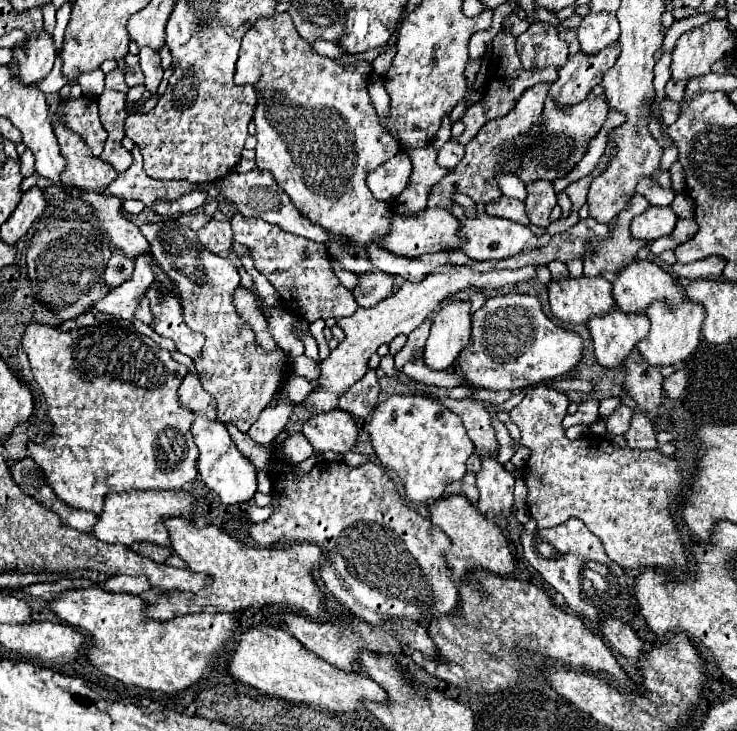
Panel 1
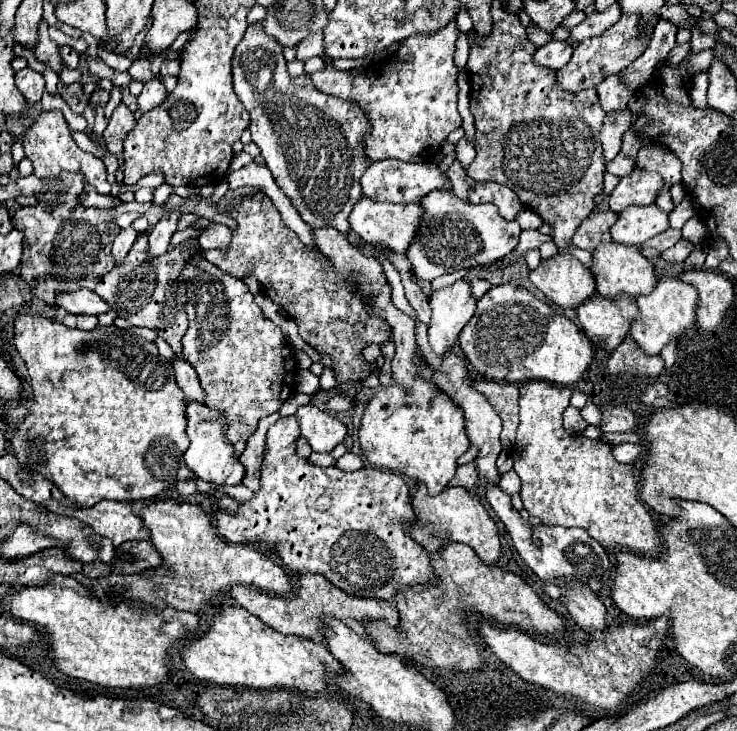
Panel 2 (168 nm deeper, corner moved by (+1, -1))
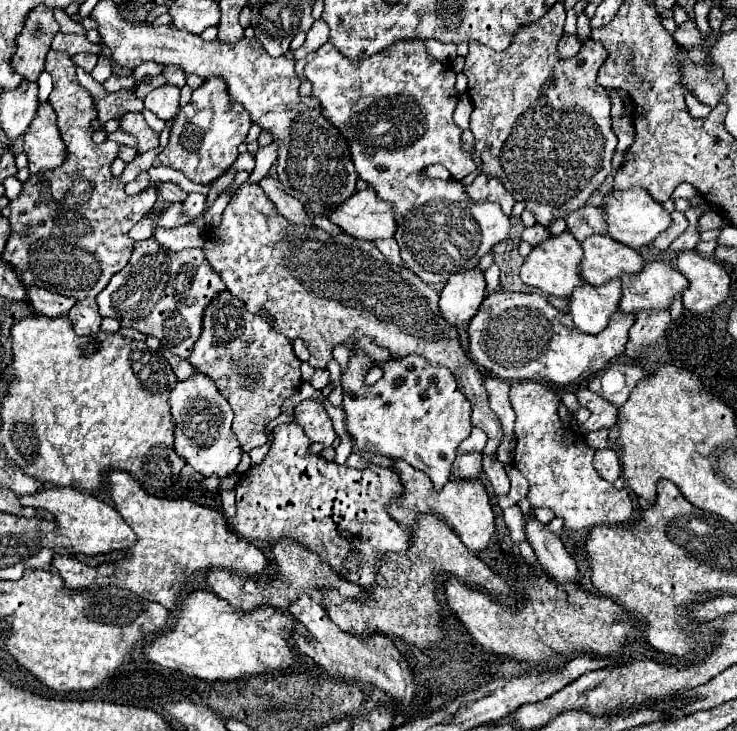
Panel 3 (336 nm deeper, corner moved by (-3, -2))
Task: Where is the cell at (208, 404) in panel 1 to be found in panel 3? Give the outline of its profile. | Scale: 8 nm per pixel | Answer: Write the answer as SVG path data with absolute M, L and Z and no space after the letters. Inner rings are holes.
M162 350L162 354L164 354L166 360L170 362L170 366L172 366L174 374L178 376L178 380L188 380L190 376L194 376L194 368L192 368L192 364L190 364L188 360L182 360L182 358L174 356L174 354L168 352L168 350Z

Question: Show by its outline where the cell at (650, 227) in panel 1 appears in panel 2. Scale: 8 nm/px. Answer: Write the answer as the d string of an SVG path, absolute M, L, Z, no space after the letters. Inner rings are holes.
M630 205L610 227L610 235L622 245L640 245L668 229L668 213L658 205Z

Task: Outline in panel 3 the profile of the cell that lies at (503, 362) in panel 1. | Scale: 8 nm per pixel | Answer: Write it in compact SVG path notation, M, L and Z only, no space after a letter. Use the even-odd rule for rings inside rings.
M498 290L484 298L478 314L470 320L468 356L500 380L534 380L568 386L586 380L602 370L614 356L622 354L632 324L634 316L622 316L622 312L618 312L600 334L584 334L568 314L558 312L544 296Z

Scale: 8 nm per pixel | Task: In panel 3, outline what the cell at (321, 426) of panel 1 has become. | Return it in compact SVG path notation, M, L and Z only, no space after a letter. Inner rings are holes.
M314 400L300 402L294 408L294 420L298 424L302 424L306 436L312 442L320 442L324 448L330 448L332 442L336 440L336 430L332 426L330 416L326 414L324 406L314 402Z

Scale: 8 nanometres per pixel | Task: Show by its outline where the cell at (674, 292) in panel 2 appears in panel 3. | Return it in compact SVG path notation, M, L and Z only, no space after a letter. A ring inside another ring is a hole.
M648 262L644 270L634 276L622 276L622 300L620 310L624 314L640 314L640 312L656 312L656 310L670 310L676 298L682 298L684 290L688 288L688 280L670 264L666 262Z

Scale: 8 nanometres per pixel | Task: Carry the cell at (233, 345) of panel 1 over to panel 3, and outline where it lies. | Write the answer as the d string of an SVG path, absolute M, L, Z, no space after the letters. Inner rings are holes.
M230 290L216 294L206 306L202 334L196 340L188 362L214 380L220 394L232 406L232 432L244 452L250 452L268 440L264 434L266 424L282 412L282 402L296 394L302 384L302 362L292 350L292 342L274 328L270 316L248 312L246 304L232 296Z

